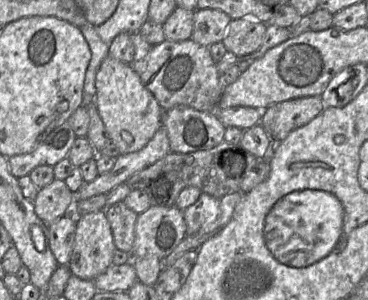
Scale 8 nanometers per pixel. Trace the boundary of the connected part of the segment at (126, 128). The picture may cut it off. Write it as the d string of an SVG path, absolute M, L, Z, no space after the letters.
M107 56L96 74L95 104L105 130L120 155L133 153L146 146L162 126L164 110L153 94L144 86L140 75L131 65Z

